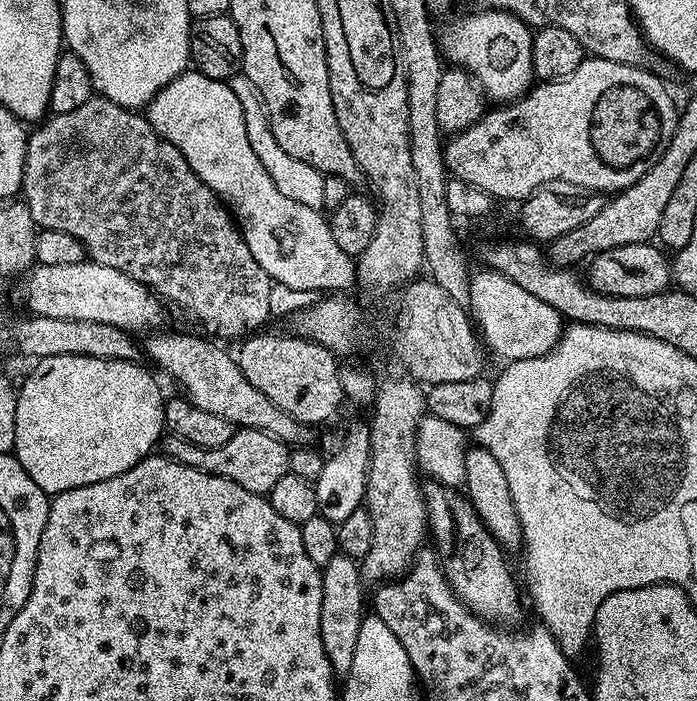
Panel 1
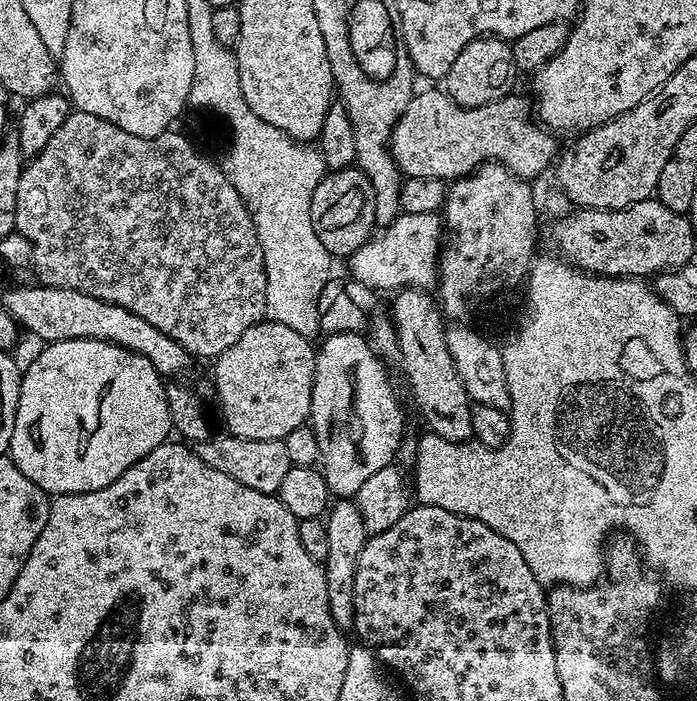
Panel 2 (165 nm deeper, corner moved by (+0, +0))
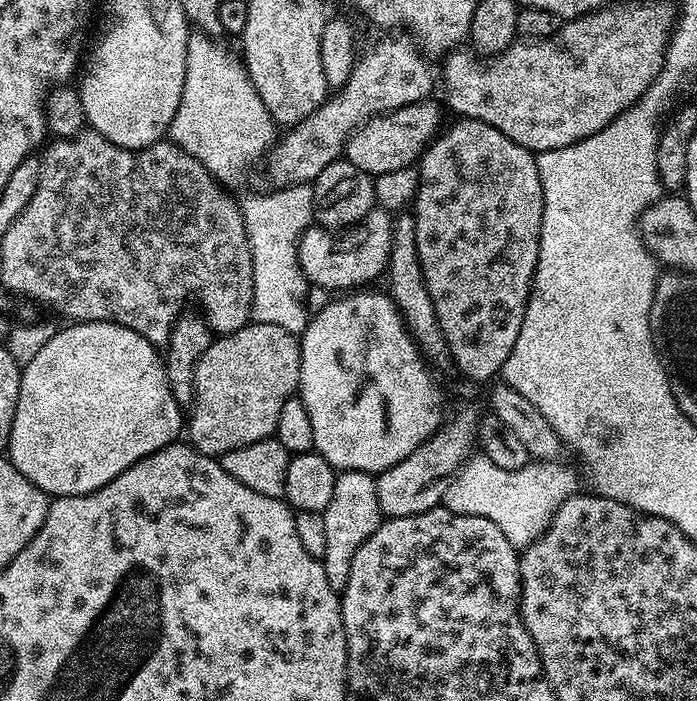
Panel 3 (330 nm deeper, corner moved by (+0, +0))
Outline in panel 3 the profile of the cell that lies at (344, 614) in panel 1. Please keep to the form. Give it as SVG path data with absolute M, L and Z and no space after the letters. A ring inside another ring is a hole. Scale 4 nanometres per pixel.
M341 471L334 482L334 494L330 506L322 513L326 522L326 554L322 561L326 570L326 582L336 593L343 593L354 566L354 554L378 530L382 523L382 513L378 506L378 490L373 473Z

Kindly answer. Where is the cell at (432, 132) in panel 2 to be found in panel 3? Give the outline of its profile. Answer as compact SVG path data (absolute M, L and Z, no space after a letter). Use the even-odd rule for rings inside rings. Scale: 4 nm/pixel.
M429 98L421 104L411 104L399 108L397 112L389 112L367 120L348 140L348 145L344 147L344 156L354 166L358 166L358 170L373 178L390 174L390 170L413 167L442 128L440 108L434 101L435 99Z

